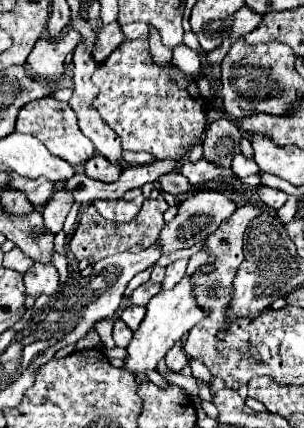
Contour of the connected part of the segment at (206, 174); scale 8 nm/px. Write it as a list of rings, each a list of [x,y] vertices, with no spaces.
[[[199,159],[195,163],[191,161],[183,161],[181,165],[181,175],[185,175],[189,179],[191,185],[199,185],[199,183],[207,183],[213,179],[227,179],[227,177],[235,177],[235,173],[229,167],[217,167],[215,163],[207,163],[207,159]]]

